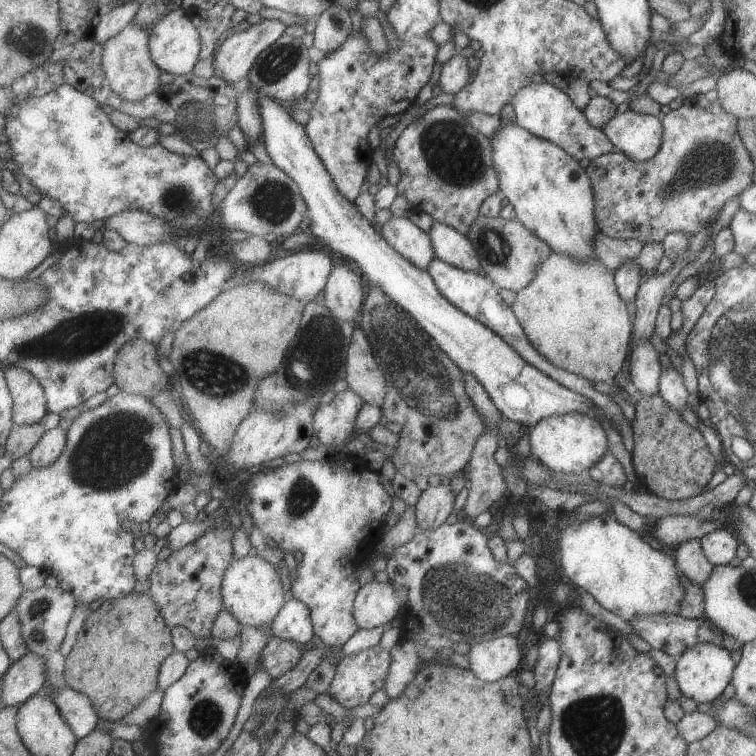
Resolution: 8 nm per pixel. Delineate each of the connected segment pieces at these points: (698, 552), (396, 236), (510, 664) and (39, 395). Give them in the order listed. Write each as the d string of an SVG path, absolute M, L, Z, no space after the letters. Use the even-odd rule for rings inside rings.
M689 540L679 544L676 550L677 568L682 576L686 576L690 582L702 586L712 570L713 564L706 558L699 540Z
M391 217L382 225L382 232L388 244L396 249L406 260L416 265L416 268L428 272L435 256L435 246L431 237L420 229L409 218Z
M504 632L488 637L486 640L478 642L478 644L473 644L467 657L474 675L485 682L491 683L500 680L502 677L506 678L508 675L514 675L517 669L523 667L525 655L520 652L516 637L508 636Z
M18 366L8 368L7 377L15 396L15 424L24 426L42 422L51 411L42 380Z

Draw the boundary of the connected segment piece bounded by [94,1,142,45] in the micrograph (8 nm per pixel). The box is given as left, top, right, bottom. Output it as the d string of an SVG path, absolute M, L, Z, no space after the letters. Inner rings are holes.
M128 1L118 8L104 11L102 20L96 28L96 38L94 39L105 45L108 40L112 40L113 36L122 34L132 24L132 20L138 16L140 8L142 8L141 1Z

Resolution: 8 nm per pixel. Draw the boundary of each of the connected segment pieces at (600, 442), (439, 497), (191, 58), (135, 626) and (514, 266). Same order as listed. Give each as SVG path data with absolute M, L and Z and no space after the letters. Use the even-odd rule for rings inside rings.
M569 412L560 416L550 416L540 420L536 426L529 426L528 434L531 454L550 470L562 472L562 474L586 474L596 462L602 460L602 456L609 451L608 439L602 424L595 418L579 412Z
M442 483L422 491L415 506L417 528L434 530L446 523L446 518L454 510L456 495L450 485L445 486Z
M182 6L165 15L162 20L158 20L152 30L151 48L156 64L159 64L162 70L175 75L192 74L194 68L198 66L198 62L202 60L201 54L204 46L202 33L196 26L191 13Z
M134 591L122 600L105 601L88 618L78 644L67 657L67 681L70 686L89 695L103 720L123 721L132 711L144 704L148 695L160 689L160 675L164 663L176 651L173 628L164 616L160 604L152 594Z
M478 215L467 237L470 238L478 254L484 274L500 289L508 288L517 293L536 278L540 264L552 252L544 240L540 240L533 232L530 232L517 218L506 220L502 216L484 218Z

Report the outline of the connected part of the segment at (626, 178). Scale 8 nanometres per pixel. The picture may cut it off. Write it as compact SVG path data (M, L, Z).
M698 94L698 96L687 97L684 100L684 104L680 108L671 110L669 113L660 115L664 132L662 136L662 144L660 150L650 160L637 161L628 158L624 152L615 150L612 153L608 153L598 158L595 158L589 166L586 168L588 178L593 183L594 190L594 214L596 214L596 222L598 222L598 228L604 234L607 234L613 239L629 239L636 238L642 242L642 244L648 243L661 243L668 234L671 232L683 232L686 236L694 236L700 232L700 228L708 226L710 222L713 222L717 217L722 207L726 202L736 198L739 194L742 194L748 186L753 183L754 174L754 162L750 156L750 152L746 150L746 146L740 138L738 132L737 116L727 113L720 104L719 99L710 101L705 94Z

